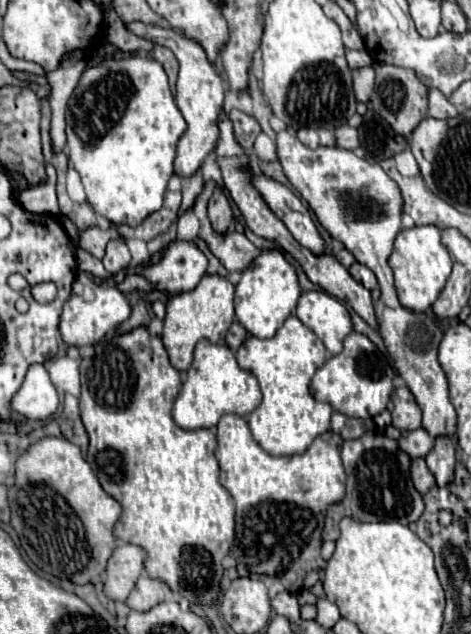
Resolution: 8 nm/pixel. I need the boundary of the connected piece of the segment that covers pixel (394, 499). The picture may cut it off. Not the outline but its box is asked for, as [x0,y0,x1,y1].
[324,431,424,541]

